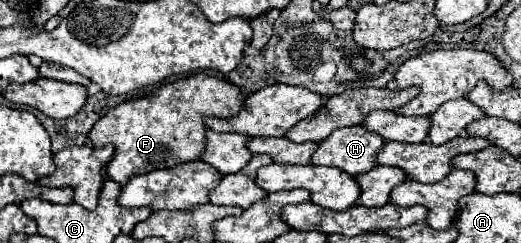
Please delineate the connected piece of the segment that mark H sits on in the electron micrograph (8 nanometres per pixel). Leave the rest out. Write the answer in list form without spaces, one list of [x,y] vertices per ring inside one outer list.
[[[361,124],[339,128],[329,138],[319,142],[317,152],[313,154],[311,164],[335,166],[359,176],[377,166],[377,154],[381,152],[385,140],[363,128]]]

